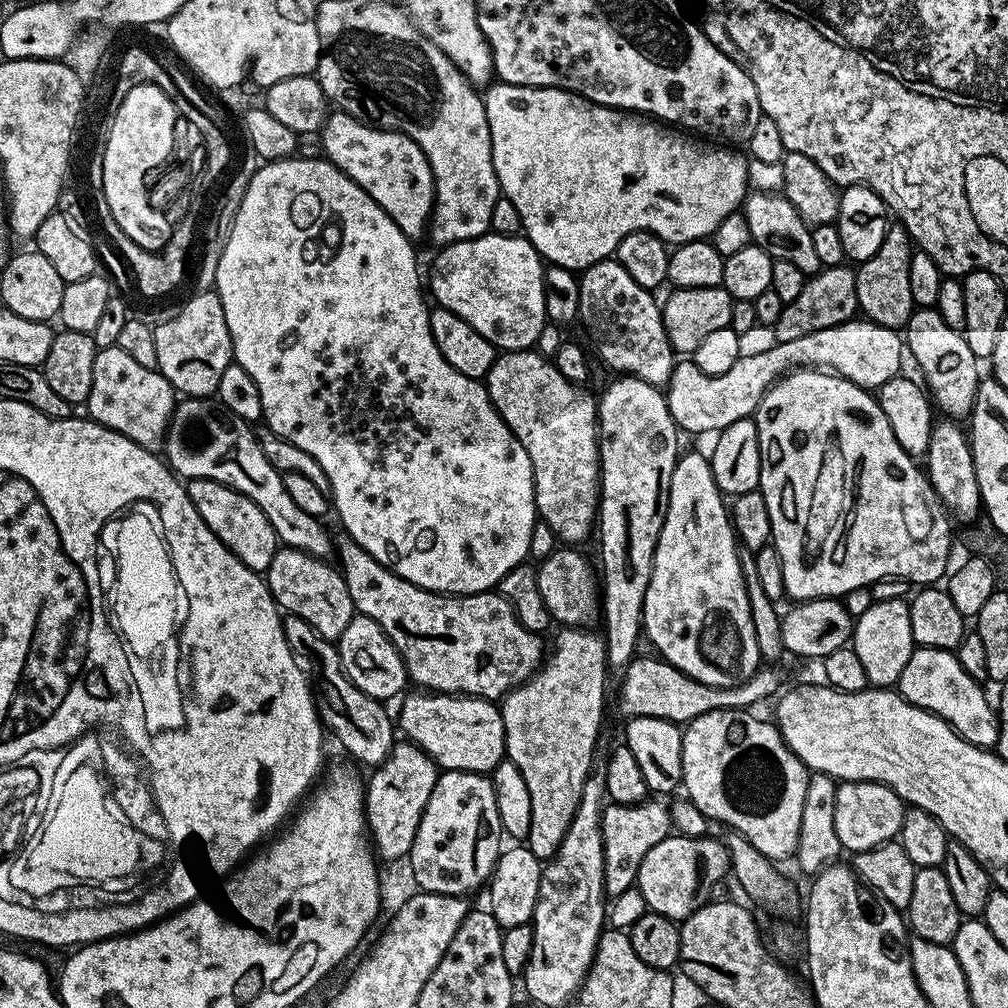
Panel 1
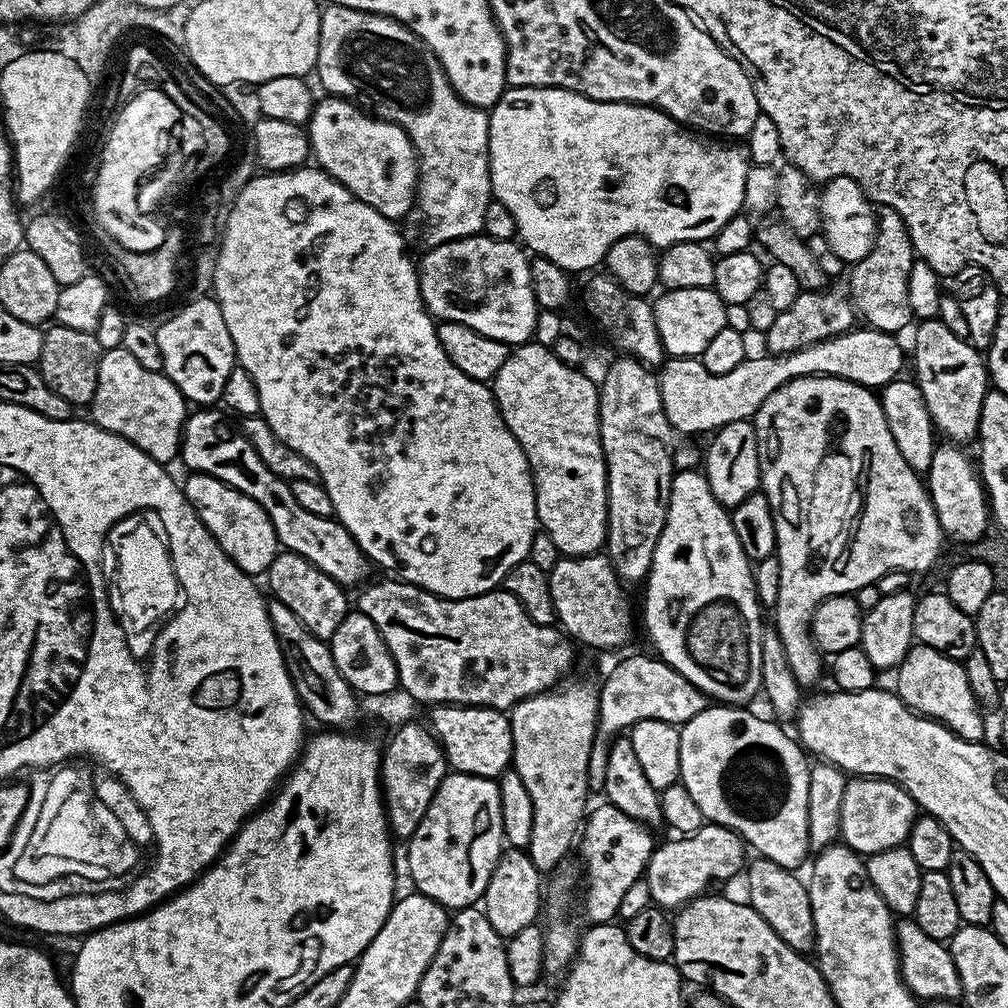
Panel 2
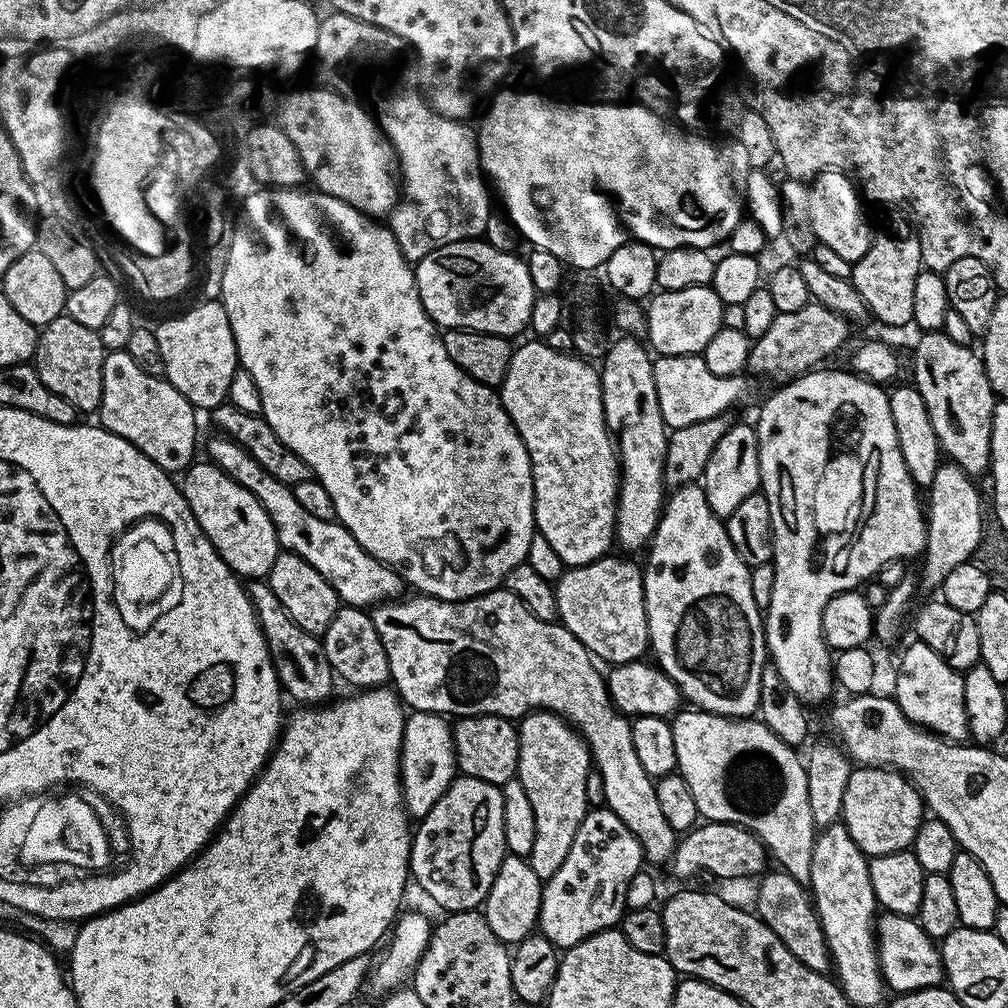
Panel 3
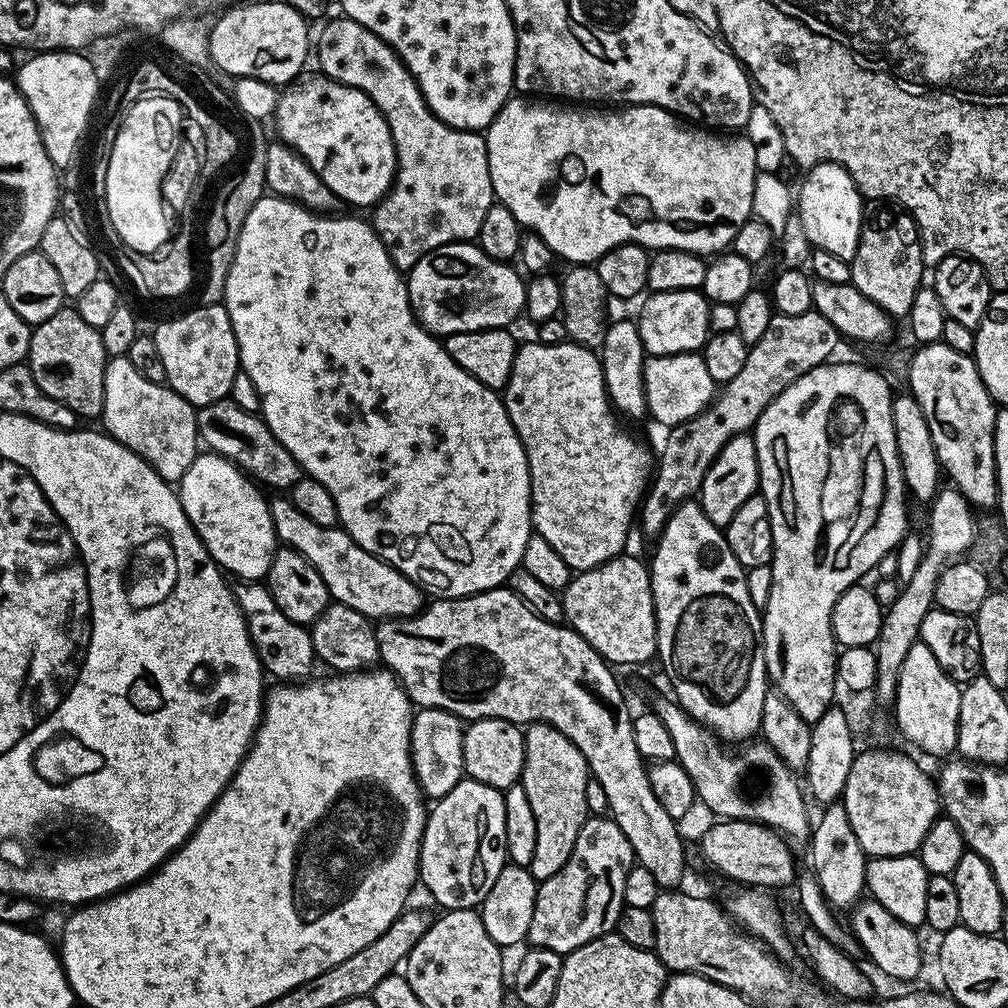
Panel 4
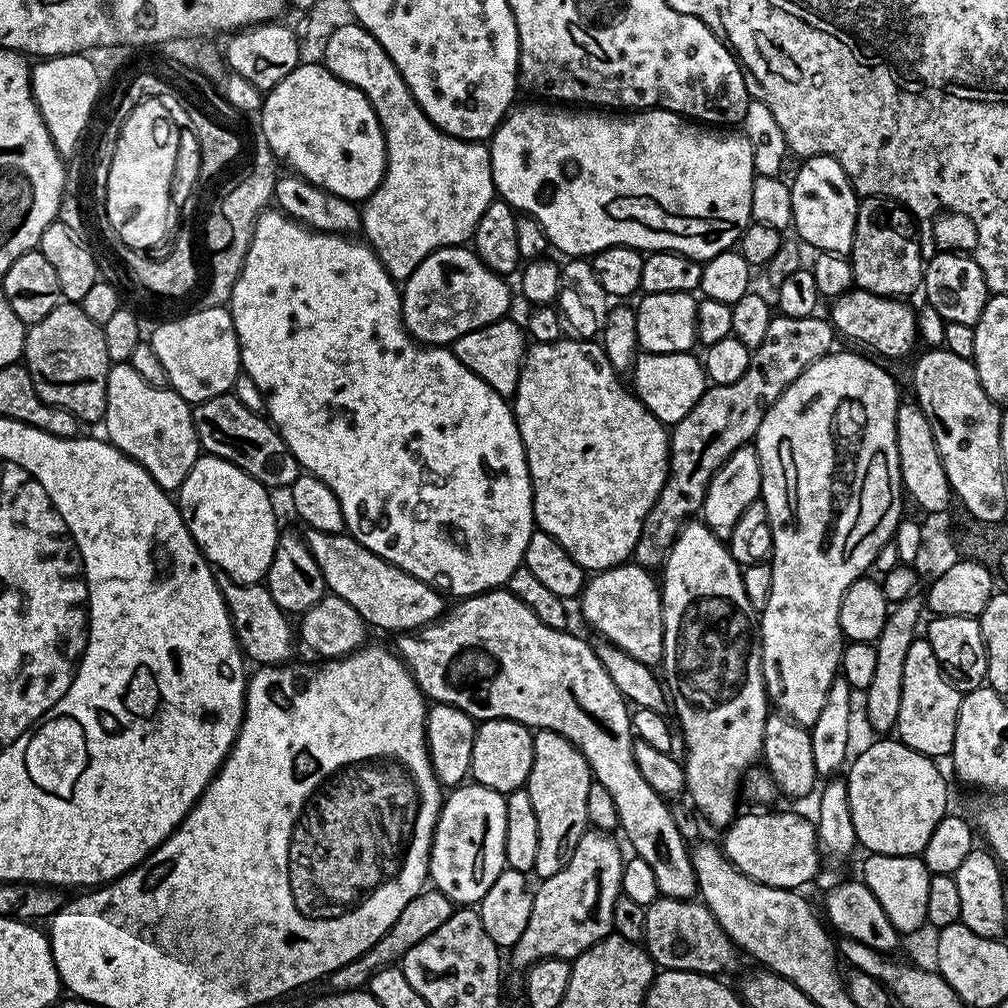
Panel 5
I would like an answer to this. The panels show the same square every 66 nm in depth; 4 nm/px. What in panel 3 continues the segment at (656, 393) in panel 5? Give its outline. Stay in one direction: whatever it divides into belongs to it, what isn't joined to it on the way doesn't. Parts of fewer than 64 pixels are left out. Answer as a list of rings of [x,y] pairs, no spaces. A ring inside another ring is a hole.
[[[657,355],[652,362],[654,370],[654,390],[658,390],[658,406],[662,410],[662,418],[669,429],[690,426],[694,422],[706,422],[706,418],[714,418],[731,413],[732,407],[739,400],[744,400],[748,396],[748,384],[744,381],[743,375],[719,376],[710,374],[706,367],[703,355],[695,356],[662,356]]]

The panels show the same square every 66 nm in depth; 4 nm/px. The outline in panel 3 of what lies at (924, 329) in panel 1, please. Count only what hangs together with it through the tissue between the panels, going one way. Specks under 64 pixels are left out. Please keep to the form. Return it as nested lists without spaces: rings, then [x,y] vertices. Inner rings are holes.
[[[942,330],[925,331],[920,337],[922,337],[921,340],[916,344],[916,380],[914,380],[914,387],[922,394],[922,402],[926,402],[926,410],[930,414],[930,426],[934,426],[934,434],[940,443],[940,451],[951,463],[957,464],[967,476],[980,478],[983,472],[985,475],[985,473],[989,471],[992,463],[992,411],[996,408],[998,403],[998,397],[996,393],[993,392],[990,382],[988,381],[983,359],[981,359],[977,353],[975,356],[975,354],[971,352],[973,349],[969,347],[969,345],[954,342]]]

